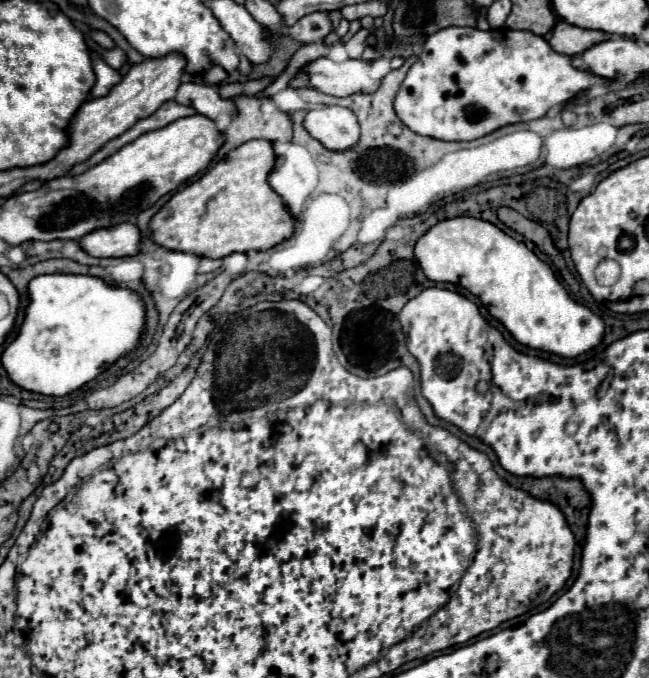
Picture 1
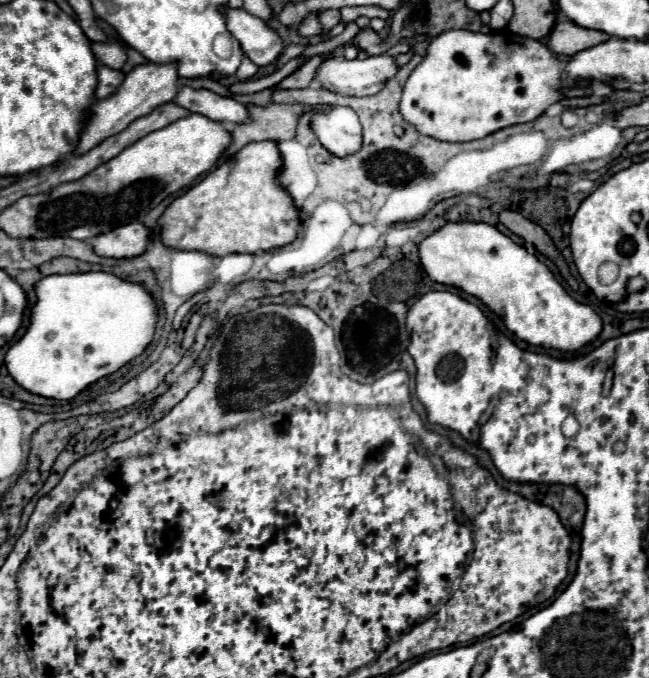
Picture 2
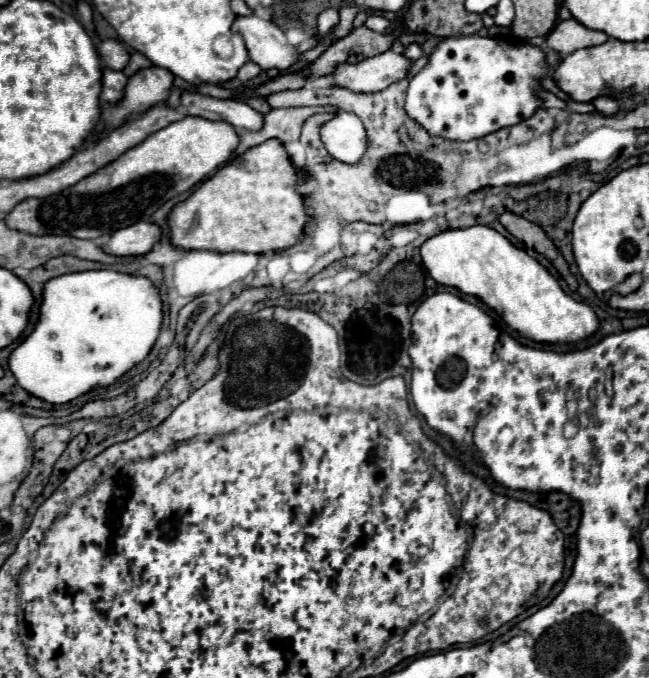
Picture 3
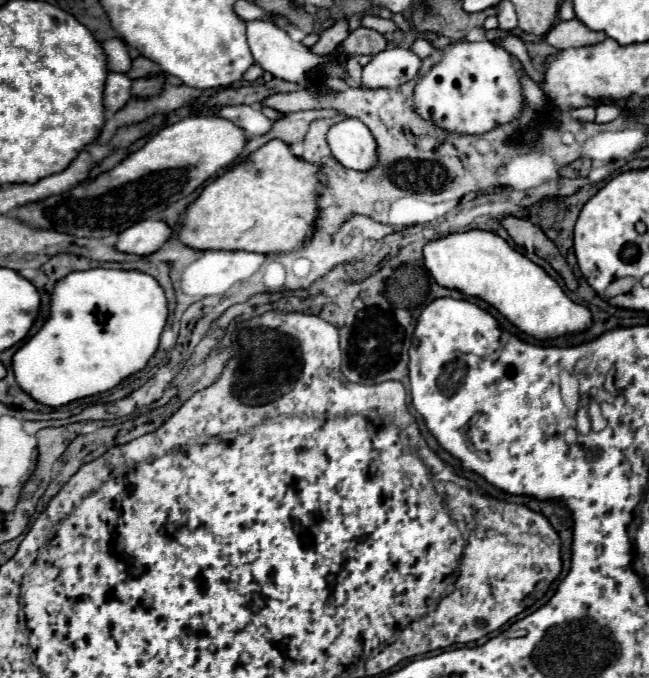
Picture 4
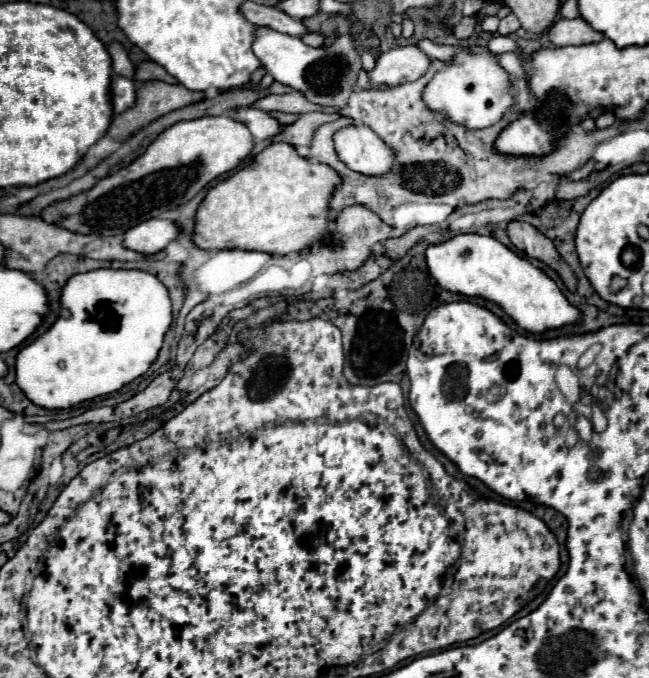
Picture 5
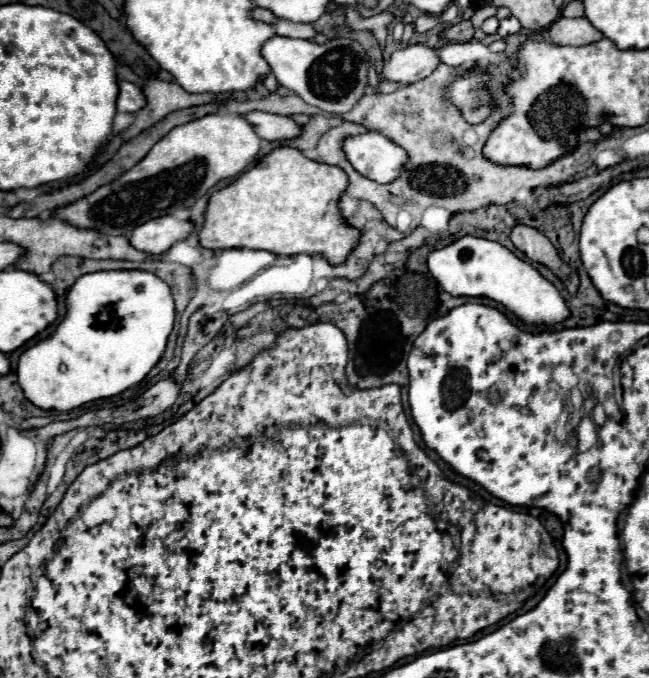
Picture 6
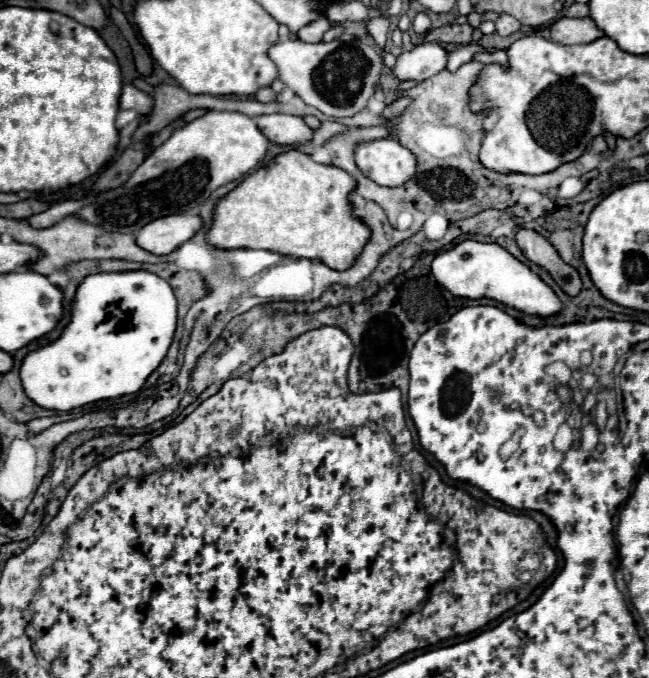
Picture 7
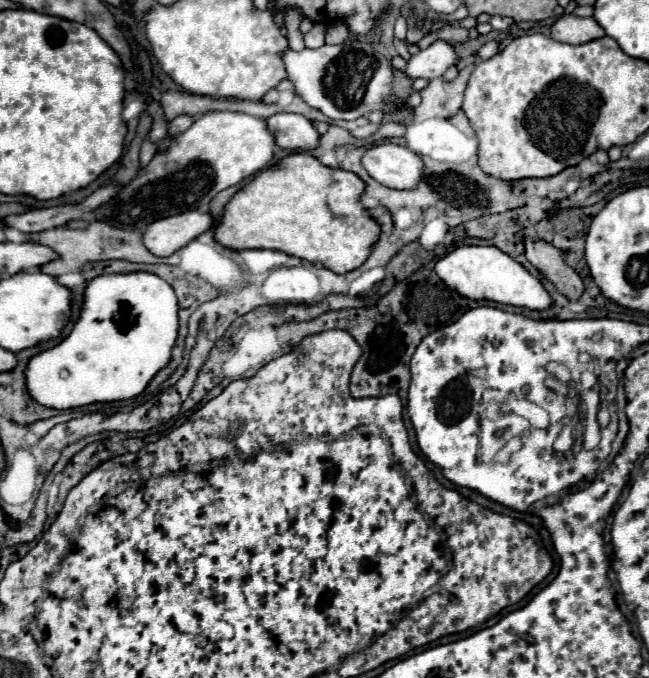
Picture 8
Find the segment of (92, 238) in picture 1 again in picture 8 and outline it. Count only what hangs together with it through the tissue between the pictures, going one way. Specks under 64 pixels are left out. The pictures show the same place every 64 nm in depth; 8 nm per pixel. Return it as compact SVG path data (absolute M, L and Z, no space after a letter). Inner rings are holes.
M182 212L168 216L164 220L152 222L144 232L144 246L154 256L170 256L184 248L188 242L198 238L212 226L212 216L208 212Z

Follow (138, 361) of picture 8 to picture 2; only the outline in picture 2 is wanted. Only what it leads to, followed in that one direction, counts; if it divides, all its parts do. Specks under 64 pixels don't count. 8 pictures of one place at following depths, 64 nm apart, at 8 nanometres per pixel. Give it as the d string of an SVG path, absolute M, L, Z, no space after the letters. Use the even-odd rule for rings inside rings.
M86 272L44 276L34 284L34 290L38 300L32 306L30 324L24 336L8 348L4 358L10 376L32 394L56 400L70 400L98 378L116 372L132 358L140 356L152 342L158 314L152 296L144 290L142 284L132 284L106 272Z

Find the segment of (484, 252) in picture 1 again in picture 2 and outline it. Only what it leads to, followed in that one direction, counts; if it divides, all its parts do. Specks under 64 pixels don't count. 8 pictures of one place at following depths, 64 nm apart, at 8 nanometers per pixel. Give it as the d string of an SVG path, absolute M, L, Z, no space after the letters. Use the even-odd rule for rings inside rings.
M448 222L430 236L426 236L418 246L418 256L428 278L440 284L456 286L476 298L480 298L496 316L502 318L506 328L518 338L532 346L554 348L560 352L576 352L598 338L602 332L600 316L586 304L576 302L562 284L554 278L550 268L542 264L534 254L528 254L524 246L516 244L510 236L502 234L498 228L484 222Z

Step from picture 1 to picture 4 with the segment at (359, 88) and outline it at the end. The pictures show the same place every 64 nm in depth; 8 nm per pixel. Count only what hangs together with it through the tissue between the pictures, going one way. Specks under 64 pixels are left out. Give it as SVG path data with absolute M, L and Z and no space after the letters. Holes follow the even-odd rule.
M388 48L362 66L362 88L396 88L412 80L422 60L408 48Z

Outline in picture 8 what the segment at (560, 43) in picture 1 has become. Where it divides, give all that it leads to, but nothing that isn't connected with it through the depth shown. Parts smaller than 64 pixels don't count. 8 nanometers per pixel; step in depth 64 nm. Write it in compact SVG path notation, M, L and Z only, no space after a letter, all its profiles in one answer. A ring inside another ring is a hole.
M568 14L568 16L560 16L552 24L552 38L564 44L586 44L602 36L604 36L604 30L594 18L578 18Z

